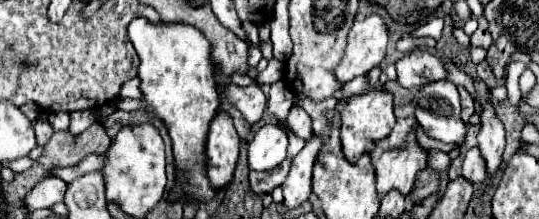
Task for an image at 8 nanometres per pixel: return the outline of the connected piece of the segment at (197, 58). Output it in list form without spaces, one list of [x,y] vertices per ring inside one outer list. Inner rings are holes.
[[[134,18],[130,22],[128,38],[140,56],[138,76],[142,80],[144,100],[150,104],[150,110],[156,112],[156,116],[166,122],[172,138],[176,172],[180,176],[180,184],[174,188],[172,198],[184,196],[194,198],[198,202],[212,200],[218,192],[210,192],[210,186],[206,184],[204,176],[206,134],[220,106],[216,72],[210,56],[212,44],[204,38],[204,34],[198,28],[190,24],[180,22],[152,24],[146,18]]]

